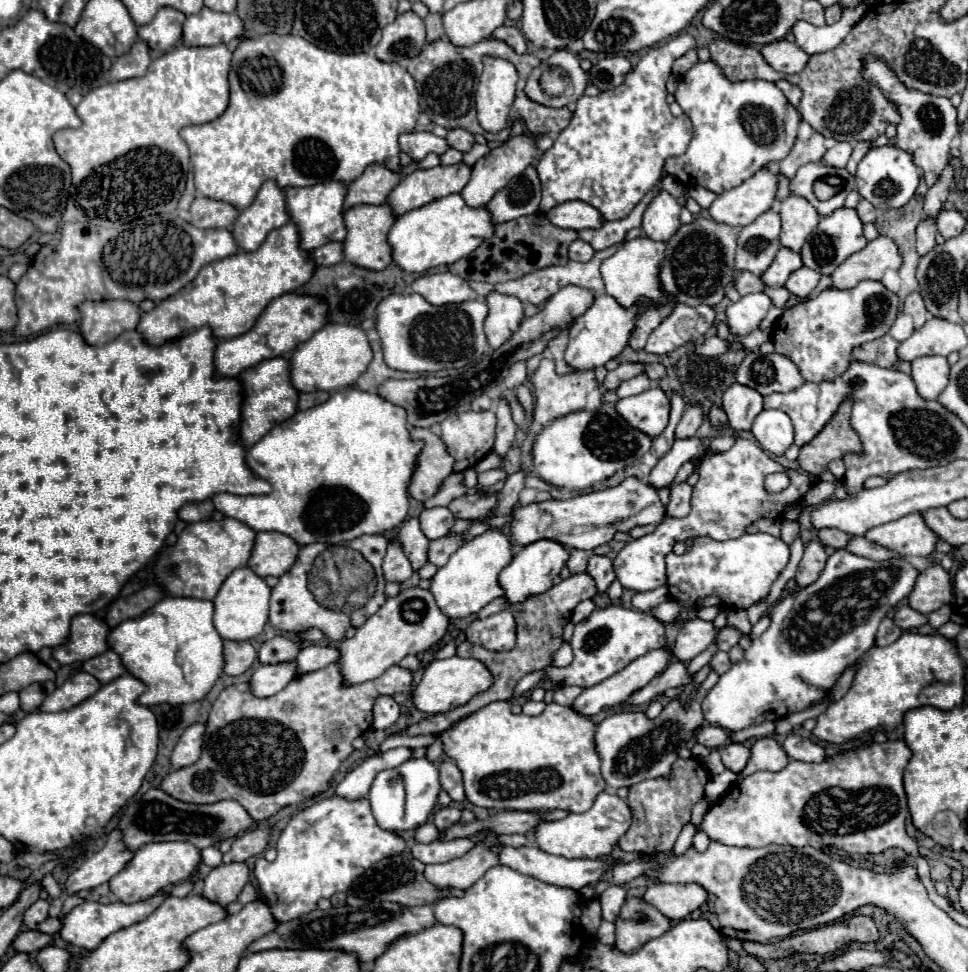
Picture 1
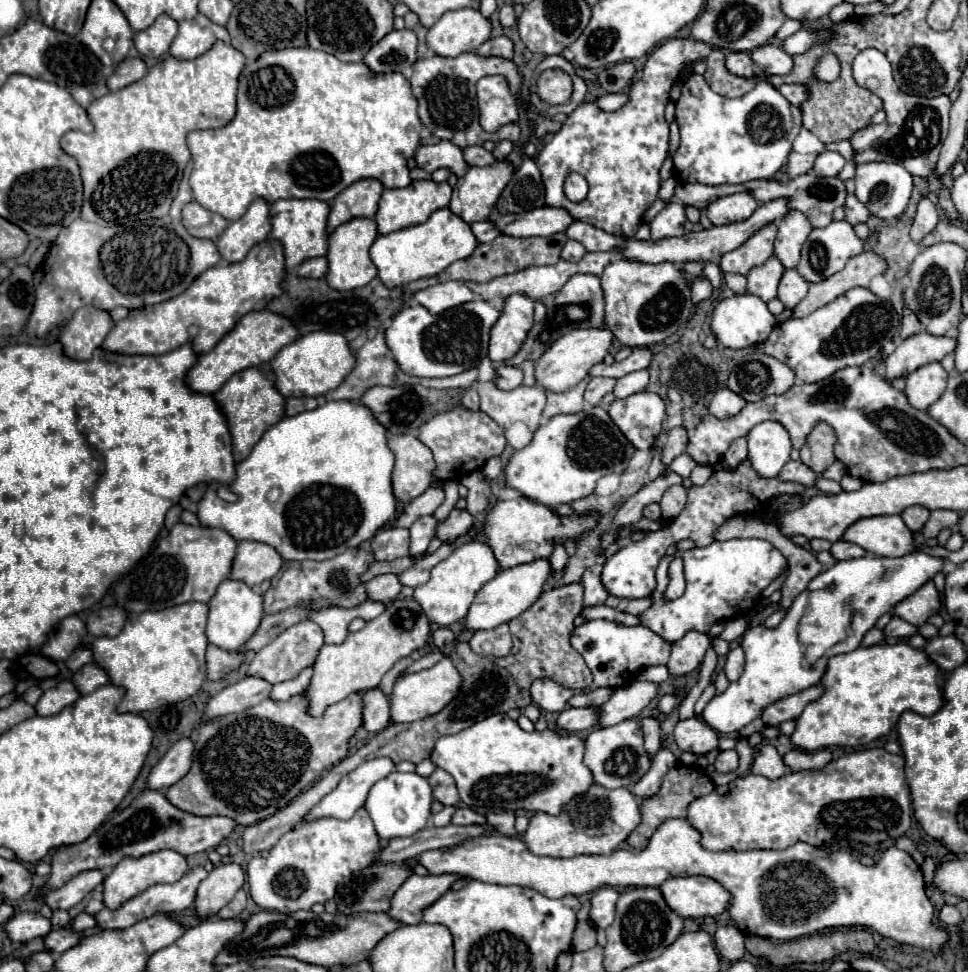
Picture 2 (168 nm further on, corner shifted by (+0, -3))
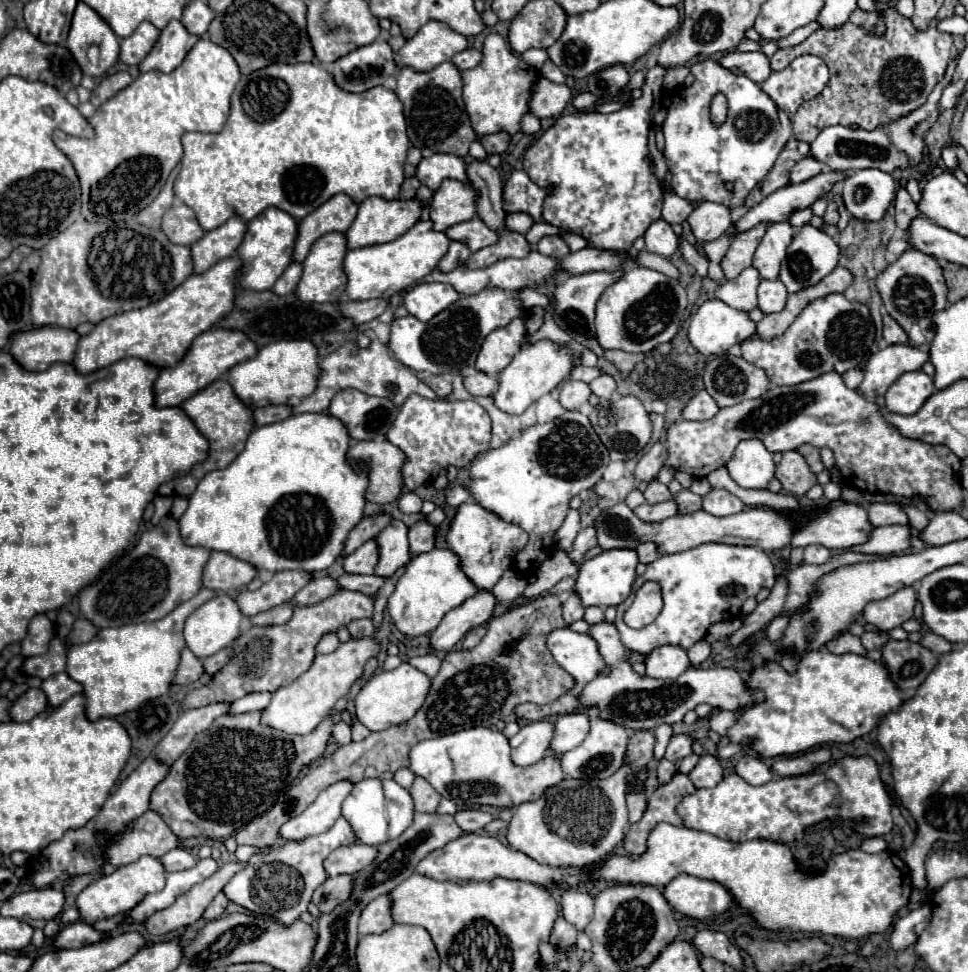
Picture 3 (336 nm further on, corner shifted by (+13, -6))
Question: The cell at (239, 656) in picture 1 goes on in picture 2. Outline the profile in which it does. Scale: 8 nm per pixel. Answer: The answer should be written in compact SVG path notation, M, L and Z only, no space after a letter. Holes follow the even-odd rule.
M210 645L206 651L206 661L208 661L208 679L216 681L226 677L228 673L236 671L240 663L244 661L242 651L226 651L216 645Z

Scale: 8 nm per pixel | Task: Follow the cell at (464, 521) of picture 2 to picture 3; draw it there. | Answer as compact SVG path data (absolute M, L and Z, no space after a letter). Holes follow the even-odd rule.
M425 520L415 522L409 528L409 552L423 554L433 550L433 546L435 546L435 528Z

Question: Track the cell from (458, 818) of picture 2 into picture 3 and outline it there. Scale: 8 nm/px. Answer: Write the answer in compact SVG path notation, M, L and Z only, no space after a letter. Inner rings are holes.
M461 810L455 814L455 820L463 828L463 832L479 832L485 824L493 820L493 816L483 810Z

